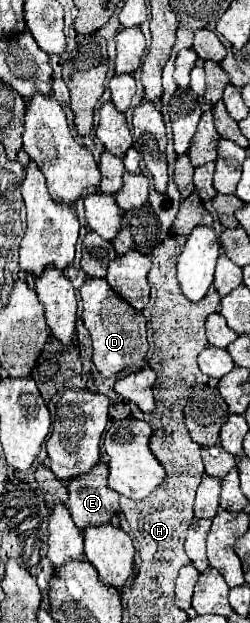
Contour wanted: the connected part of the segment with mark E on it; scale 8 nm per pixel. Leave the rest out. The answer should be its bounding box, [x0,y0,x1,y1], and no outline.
[68,452,120,532]

